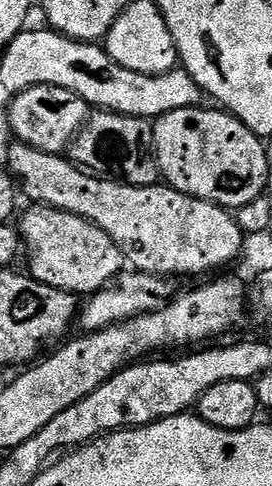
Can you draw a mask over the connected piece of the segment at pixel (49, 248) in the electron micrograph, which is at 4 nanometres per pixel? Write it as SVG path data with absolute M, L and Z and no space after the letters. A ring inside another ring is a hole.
M36 204L24 215L23 222L18 222L17 228L25 246L25 257L27 253L26 268L30 276L49 287L57 287L61 291L76 295L90 295L114 282L124 272L125 258L117 243L113 243L113 239L109 239L105 231L101 231L92 221L86 221L83 217L55 209L52 205Z

